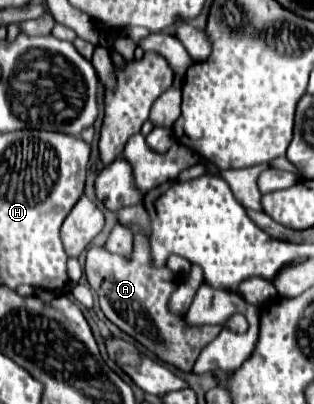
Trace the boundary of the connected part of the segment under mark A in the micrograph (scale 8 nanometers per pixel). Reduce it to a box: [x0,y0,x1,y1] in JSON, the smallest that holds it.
[84,239,222,371]

